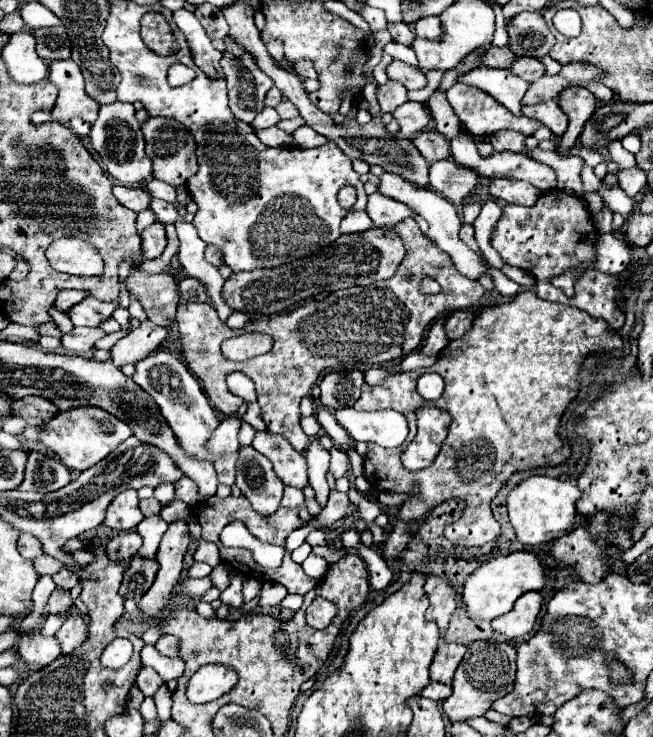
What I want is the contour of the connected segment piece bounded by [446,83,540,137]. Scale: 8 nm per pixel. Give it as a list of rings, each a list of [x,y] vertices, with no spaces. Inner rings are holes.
[[[462,83],[452,85],[446,91],[446,97],[456,115],[460,117],[462,125],[466,127],[466,131],[476,137],[490,135],[500,129],[512,129],[524,135],[532,135],[540,127],[536,119],[528,119],[524,115],[516,117],[484,91],[466,87]]]

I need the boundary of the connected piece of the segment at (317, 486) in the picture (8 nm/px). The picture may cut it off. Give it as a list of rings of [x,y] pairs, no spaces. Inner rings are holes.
[[[314,437],[310,445],[304,451],[306,461],[308,461],[308,481],[316,491],[316,501],[324,507],[328,499],[328,483],[326,483],[326,473],[328,473],[328,463],[330,463],[330,453],[322,447],[320,439]]]

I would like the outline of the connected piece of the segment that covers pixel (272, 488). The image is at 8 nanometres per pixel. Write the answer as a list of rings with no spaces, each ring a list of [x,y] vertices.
[[[250,445],[238,451],[236,485],[260,515],[272,515],[272,511],[280,507],[284,483],[276,477],[272,463]]]

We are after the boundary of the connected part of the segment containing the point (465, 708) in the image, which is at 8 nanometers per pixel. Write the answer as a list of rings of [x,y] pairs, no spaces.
[[[476,641],[468,645],[460,667],[452,679],[452,695],[444,699],[442,709],[450,721],[464,721],[468,717],[484,715],[492,703],[512,691],[516,679],[516,649],[510,643],[492,643]]]

